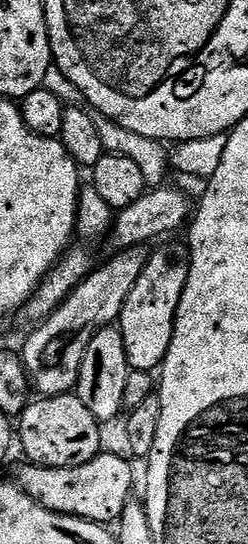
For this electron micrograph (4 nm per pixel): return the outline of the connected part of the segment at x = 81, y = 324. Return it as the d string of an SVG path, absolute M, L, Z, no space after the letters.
M138 247L122 249L114 254L113 259L106 265L98 264L92 273L86 275L69 292L67 299L63 299L61 306L34 328L37 330L26 339L25 346L19 349L21 362L25 364L25 370L29 376L29 384L40 396L58 397L64 393L73 393L77 387L79 371L83 367L83 355L87 355L87 343L95 339L100 329L108 329L114 323L120 322L123 303L127 295L131 295L131 287L135 287L139 275L143 275L143 267L149 262L150 250Z

